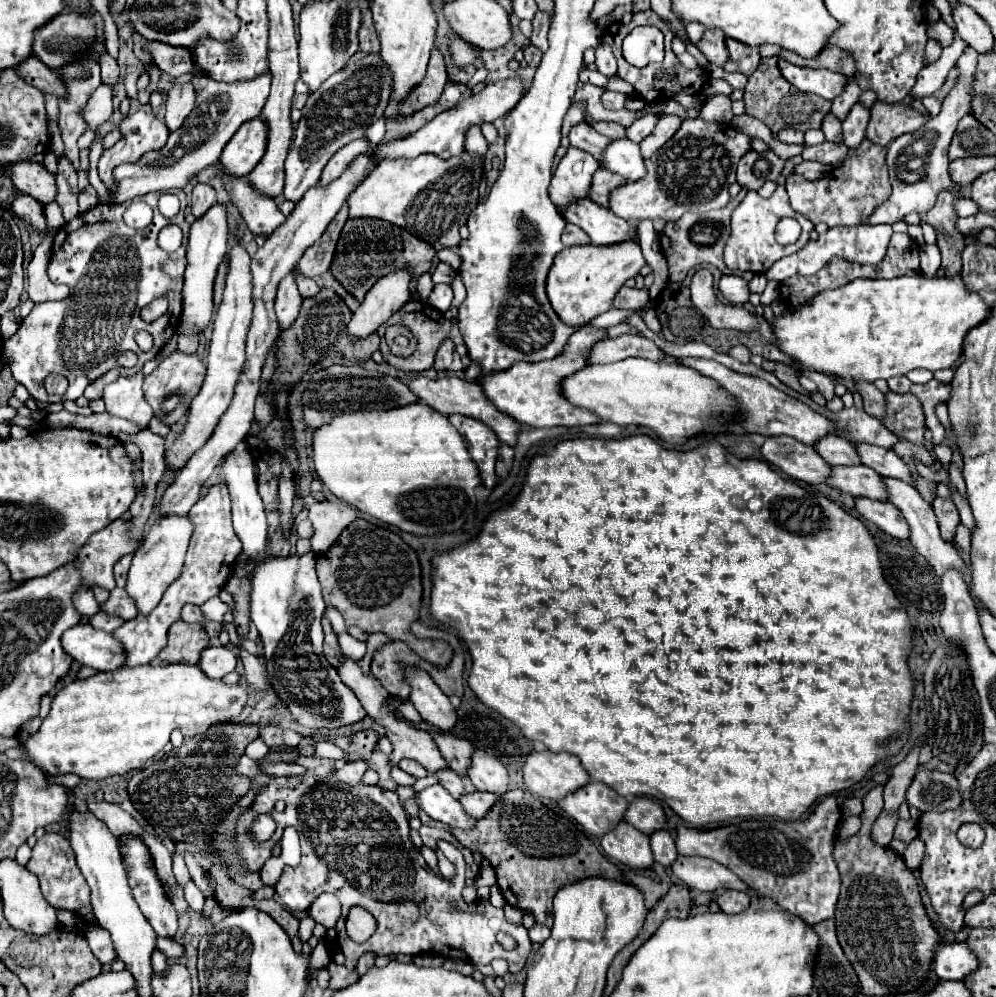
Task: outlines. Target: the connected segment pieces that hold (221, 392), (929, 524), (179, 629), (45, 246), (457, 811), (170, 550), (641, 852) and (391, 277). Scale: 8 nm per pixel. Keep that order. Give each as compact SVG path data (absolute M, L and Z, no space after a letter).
M234 244L230 248L230 272L226 276L224 298L222 298L222 304L214 318L214 330L212 330L210 352L208 352L208 374L206 374L206 380L204 380L198 396L194 396L194 400L192 400L186 428L176 438L174 446L166 452L166 464L170 468L182 468L190 460L190 456L198 448L202 448L202 444L206 444L206 440L212 436L220 416L230 406L232 396L234 396L234 386L236 386L242 366L244 366L244 348L246 348L248 328L252 324L252 308L254 308L254 302L252 302L250 256L242 244Z
M882 478L884 480L884 486L886 486L886 494L888 494L888 500L904 514L906 522L908 522L908 528L910 528L910 542L914 544L914 548L932 564L934 572L938 578L942 578L948 570L956 570L962 574L964 582L970 586L972 584L972 576L968 572L968 566L964 564L964 560L958 556L958 550L954 548L954 544L950 542L944 542L940 538L940 530L938 530L938 524L936 524L936 516L932 512L932 506L918 494L918 490L914 486L910 486L908 482L904 480L898 480L898 478Z
M178 620L168 630L168 644L160 652L160 660L166 664L196 664L200 650L208 646L208 640L202 624Z
M44 234L42 242L36 246L34 256L28 264L28 296L34 302L64 300L70 294L68 286L52 284L46 274L46 264L50 260L50 252L52 252L52 236Z
M432 784L416 794L416 804L432 820L448 824L452 828L472 828L474 818L468 816L456 798L452 798L440 784Z
M166 516L150 528L150 532L144 538L142 548L134 552L124 590L134 600L136 610L140 614L150 614L152 608L158 606L166 588L178 578L178 572L182 570L182 564L184 564L184 554L186 554L190 536L192 536L192 524L188 522L186 516L180 516L180 518Z
M628 822L616 824L610 832L606 832L600 838L600 844L610 858L614 858L634 870L636 868L650 868L654 862L648 836L638 832Z
M402 268L382 276L364 296L364 302L354 312L348 322L348 334L352 340L366 338L376 332L378 326L388 320L402 304L406 304L410 296L410 270Z

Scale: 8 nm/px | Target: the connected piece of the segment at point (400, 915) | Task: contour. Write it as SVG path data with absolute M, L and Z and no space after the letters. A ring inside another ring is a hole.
M302 756L298 758L298 764L308 768L306 776L300 778L274 778L266 788L260 790L260 794L256 796L256 802L252 804L250 810L246 810L240 818L238 818L238 852L240 856L246 860L248 864L248 872L260 870L264 866L264 862L272 856L270 850L272 846L280 840L284 826L294 826L300 834L300 842L302 842L302 860L296 868L284 866L282 876L276 884L276 892L280 894L282 902L286 908L290 908L292 912L300 912L298 906L303 910L307 903L312 903L316 897L322 892L334 892L340 902L342 902L342 916L336 924L336 932L338 932L338 954L332 954L332 960L354 968L358 958L364 952L376 952L376 954L438 954L444 958L462 958L462 960L470 960L474 966L480 964L490 964L494 958L504 958L510 966L510 972L520 972L526 966L526 960L530 956L530 938L528 938L528 930L520 924L510 924L504 918L502 908L494 908L492 912L482 912L484 904L474 906L474 904L464 904L462 896L460 896L460 876L456 874L454 878L442 878L436 876L428 864L422 860L418 848L412 844L410 834L408 834L408 818L398 802L398 796L394 792L382 790L378 786L362 786L360 778L366 772L368 764L362 760L354 760L354 762L346 762L346 760L326 760L326 758L312 758L312 756ZM260 812L270 814L276 820L276 832L270 836L268 842L256 842L250 836L250 828L254 824L254 818L260 816ZM416 892L424 892L426 900L422 904L414 902ZM352 906L362 906L366 908L376 920L378 920L378 930L376 934L364 942L364 944L356 944L348 938L346 930L344 930L344 922L348 916L348 910ZM498 932L506 932L510 934L516 942L518 948L512 952L506 952L498 940L496 934Z

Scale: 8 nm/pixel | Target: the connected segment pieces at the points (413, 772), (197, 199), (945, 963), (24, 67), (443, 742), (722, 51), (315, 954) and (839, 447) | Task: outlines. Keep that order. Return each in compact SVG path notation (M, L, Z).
M400 760L400 764L398 764L406 774L410 774L410 776L414 776L414 778L424 778L428 772L426 772L426 768L422 768L418 762L414 762L414 760Z
M196 184L192 190L192 206L190 212L200 218L204 212L208 212L216 204L216 192L208 184Z
M964 942L960 944L942 944L934 952L932 972L942 980L962 980L962 976L970 974L976 968L974 954L966 948Z
M30 54L22 64L18 64L16 72L18 76L22 76L22 80L26 80L28 84L34 84L42 92L50 92L58 98L64 96L62 82L58 80L58 76L54 76L54 70L48 68L44 62L40 62L34 54Z
M432 732L432 736L448 766L458 774L466 774L466 768L470 766L472 744L464 738L452 736L450 732Z
M708 28L696 46L708 58L708 62L718 66L726 64L728 50L724 44L724 32L718 32L718 28Z
M320 942L314 950L312 950L312 956L310 956L310 964L314 968L314 974L320 970L320 968L326 968L330 964L330 954L326 950L326 946Z
M830 432L826 436L822 436L816 444L814 450L830 464L830 466L852 466L852 464L860 464L858 454L856 454L856 446L852 442L848 442L846 438Z

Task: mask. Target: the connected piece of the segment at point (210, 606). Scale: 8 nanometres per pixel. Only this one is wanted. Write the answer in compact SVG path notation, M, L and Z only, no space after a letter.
M216 596L216 598L206 600L206 602L200 606L200 610L204 612L206 618L210 618L210 620L214 620L214 622L222 622L222 620L224 620L224 614L228 612L228 604L222 602L220 596Z

